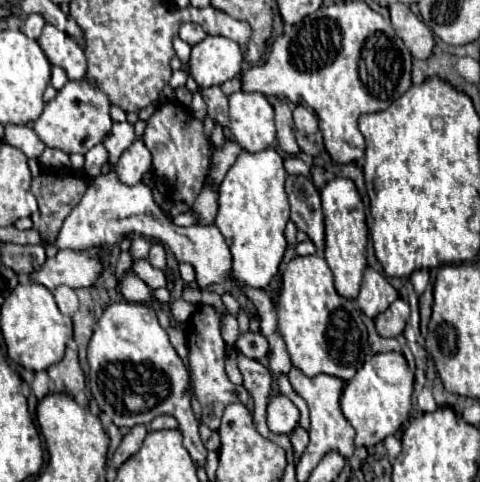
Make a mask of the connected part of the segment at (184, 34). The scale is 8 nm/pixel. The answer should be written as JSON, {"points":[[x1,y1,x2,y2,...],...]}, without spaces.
{"points":[[182,24,182,26,180,26,180,38,182,38,186,44,194,46,194,44,198,44,200,40,206,38,206,32,204,32,198,24]]}

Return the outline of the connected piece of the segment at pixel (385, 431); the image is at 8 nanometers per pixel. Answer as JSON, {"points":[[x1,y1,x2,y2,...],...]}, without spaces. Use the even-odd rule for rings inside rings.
{"points":[[400,352,372,356,372,360,366,362,350,382,346,382,340,406,346,420,356,430,356,446,374,446,400,430,412,410,412,384,414,372,408,368,408,362]]}

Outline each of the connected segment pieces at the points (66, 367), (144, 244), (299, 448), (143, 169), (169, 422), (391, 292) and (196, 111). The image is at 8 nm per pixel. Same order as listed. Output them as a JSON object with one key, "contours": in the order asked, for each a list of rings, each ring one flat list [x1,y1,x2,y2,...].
{"contours":[[[68,348,66,356,48,368,50,378,54,380,50,392,68,392,76,396,84,390,84,372,78,364,78,352]],[[144,236,134,238,134,240,132,240,132,246,130,246,130,256,132,256,132,260,136,262,136,260,140,260,140,258,148,258,150,246,152,246,152,242,146,240]],[[297,426,294,432,290,435,290,442,295,453,294,465,296,466,300,460,301,454,304,452,309,443,308,431,300,426]],[[138,120,134,127,136,140,132,142,132,146,128,150,124,150,124,154,118,160,118,168,116,168,120,180,128,186,138,184,142,180,142,176,152,170,152,154,141,140,146,128,146,121]],[[158,416,150,422,152,430,164,430,164,428,178,428,178,420,174,416]],[[370,266,364,270,364,280,362,280,362,288,358,294,358,304,360,310,370,316,376,318,380,312,384,312,394,300,398,298,398,292,394,290,394,286,376,270,372,270]],[[200,92,194,94,194,100,192,100,192,104,190,104,190,110,192,110,192,114,194,114,196,118,204,120,204,116,206,116,206,102,204,102,204,98,202,98]]]}

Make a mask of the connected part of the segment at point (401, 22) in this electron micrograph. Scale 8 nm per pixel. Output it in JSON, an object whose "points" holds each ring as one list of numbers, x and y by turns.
{"points":[[390,4,390,20,396,34,410,48,412,56,426,60,434,52,434,36,430,28,406,4]]}

